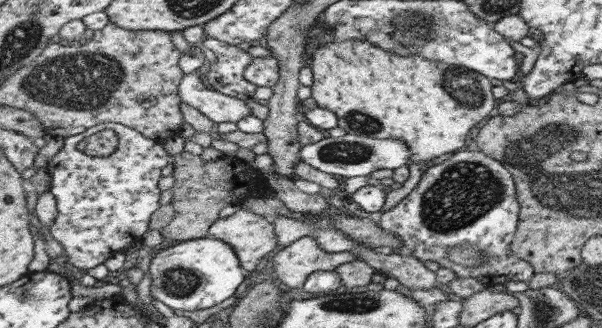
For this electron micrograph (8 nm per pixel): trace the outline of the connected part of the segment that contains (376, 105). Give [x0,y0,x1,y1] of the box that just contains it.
[311,39,495,166]

